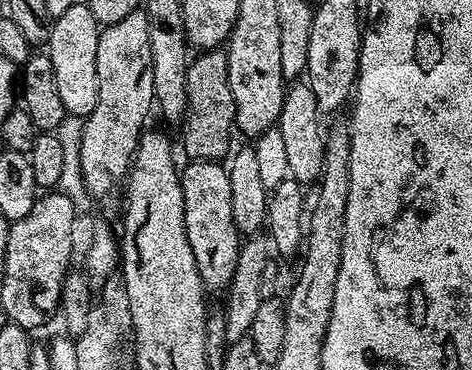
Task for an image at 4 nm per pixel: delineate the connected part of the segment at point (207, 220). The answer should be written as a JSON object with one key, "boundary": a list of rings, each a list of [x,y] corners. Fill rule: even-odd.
{"boundary":[[[193,160],[188,164],[190,166],[186,170],[184,167],[180,171],[187,244],[191,244],[191,253],[195,256],[195,268],[199,268],[199,276],[206,291],[224,291],[235,272],[235,264],[239,260],[239,252],[243,241],[242,235],[235,228],[235,220],[231,216],[231,180],[229,179],[229,171],[217,160]]]}

